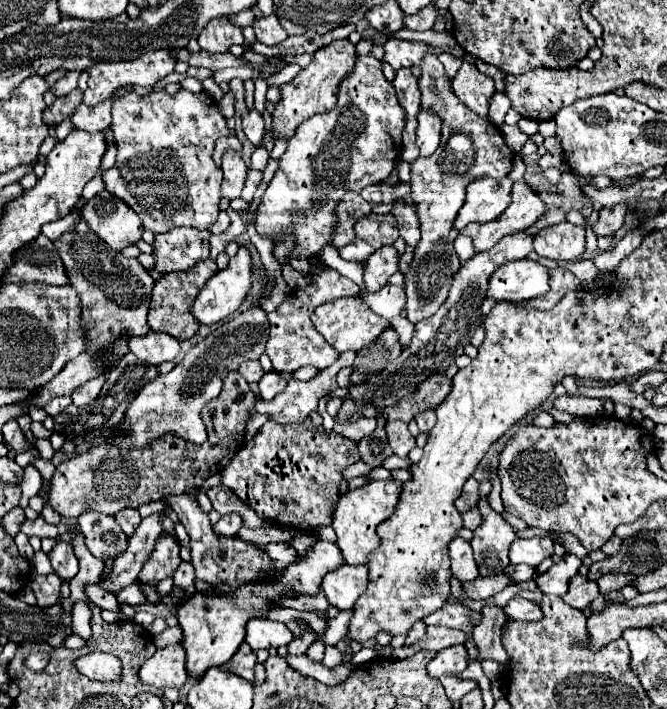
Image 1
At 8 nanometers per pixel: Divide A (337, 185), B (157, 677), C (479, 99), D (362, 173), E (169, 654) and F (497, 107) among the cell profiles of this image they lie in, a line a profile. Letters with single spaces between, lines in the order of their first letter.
A D
B E
C
F

